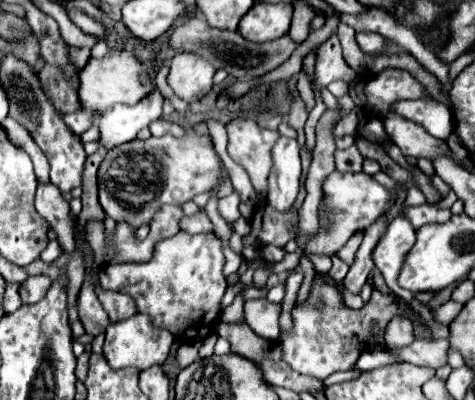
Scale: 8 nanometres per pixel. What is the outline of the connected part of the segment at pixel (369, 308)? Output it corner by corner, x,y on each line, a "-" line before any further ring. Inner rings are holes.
326,277
314,279
308,301
302,307
292,309
292,331
280,335
282,361
286,361
296,373
310,375
320,381
336,371
348,371
360,355
358,341
366,341
370,337
372,321
378,321
380,327
386,327
394,315
408,317
406,311
398,309
392,297
384,297
378,291
372,291
372,299
356,311
342,303
340,293
330,281
326,281

